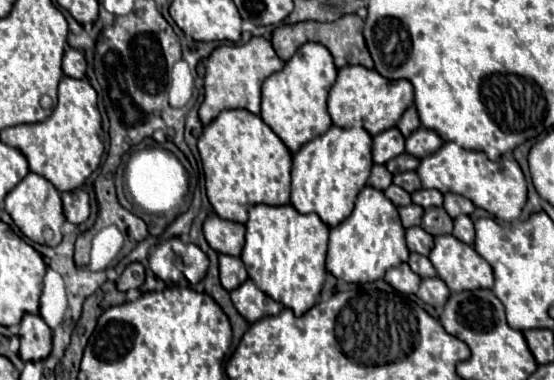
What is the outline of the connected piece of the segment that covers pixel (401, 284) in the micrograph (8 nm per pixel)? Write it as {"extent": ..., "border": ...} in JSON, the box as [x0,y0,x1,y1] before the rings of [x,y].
{"extent":[384,264,420,294],"border":[[[398,264],[398,268],[390,268],[390,272],[386,272],[384,280],[402,294],[416,294],[418,284],[420,284],[420,276],[416,272],[412,272],[412,268],[408,264]]]}

